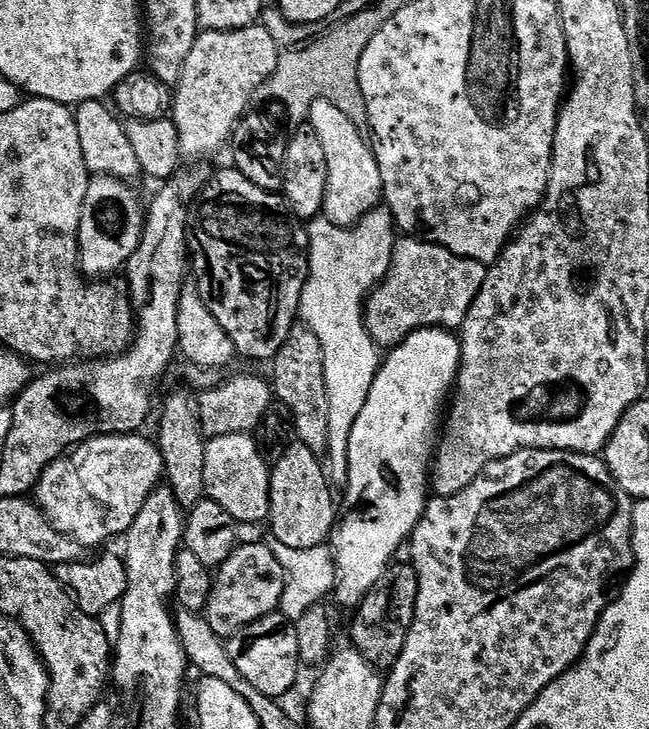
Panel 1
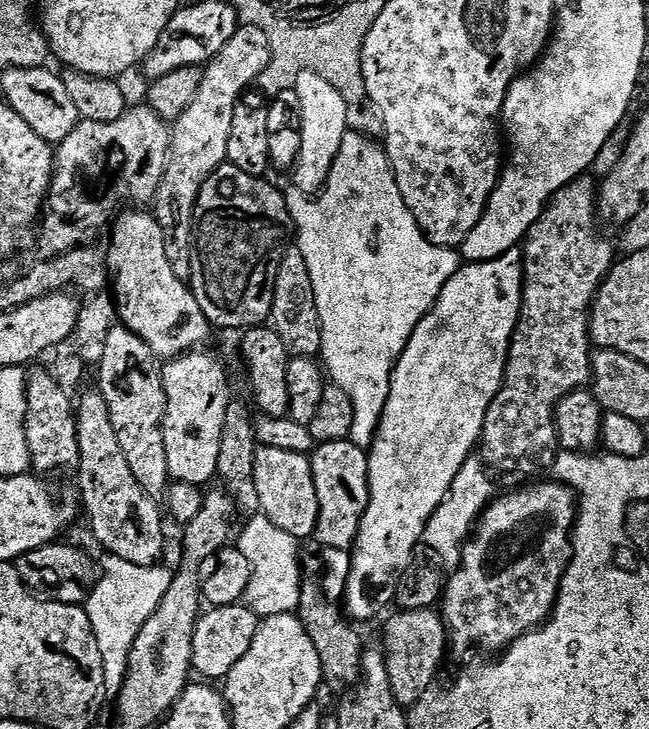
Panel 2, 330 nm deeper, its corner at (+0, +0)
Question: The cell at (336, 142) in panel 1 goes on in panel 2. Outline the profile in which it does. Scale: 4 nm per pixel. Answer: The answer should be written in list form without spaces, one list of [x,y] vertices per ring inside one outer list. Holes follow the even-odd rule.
[[[304,72],[297,76],[294,89],[296,100],[300,103],[300,120],[298,127],[302,134],[302,150],[298,154],[298,162],[291,173],[295,191],[305,196],[315,197],[328,183],[328,175],[334,166],[334,158],[338,158],[338,150],[342,146],[342,138],[348,133],[348,107],[342,102],[338,90],[326,82],[322,75]]]

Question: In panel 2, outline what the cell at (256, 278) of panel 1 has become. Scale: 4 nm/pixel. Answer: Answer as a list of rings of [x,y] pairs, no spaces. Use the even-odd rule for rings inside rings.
[[[224,163],[218,170],[214,170],[214,174],[210,174],[210,178],[206,178],[206,182],[202,186],[202,190],[198,194],[198,202],[196,203],[196,211],[194,213],[194,255],[192,258],[192,278],[190,287],[194,294],[194,298],[198,300],[198,304],[202,308],[208,322],[220,328],[240,328],[239,330],[247,330],[250,328],[259,328],[271,317],[272,303],[274,302],[274,282],[278,278],[278,266],[282,266],[282,258],[289,250],[290,239],[294,236],[294,225],[292,215],[288,209],[288,202],[285,193],[279,192],[274,185],[264,176],[251,176],[246,174],[246,170],[238,170],[238,166],[230,163]]]

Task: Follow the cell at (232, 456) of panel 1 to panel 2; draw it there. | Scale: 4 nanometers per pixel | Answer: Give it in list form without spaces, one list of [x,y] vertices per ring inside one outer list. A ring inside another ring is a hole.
[[[257,447],[254,486],[258,486],[259,511],[298,542],[315,537],[318,526],[318,490],[314,490],[312,462],[307,455],[290,450]]]

